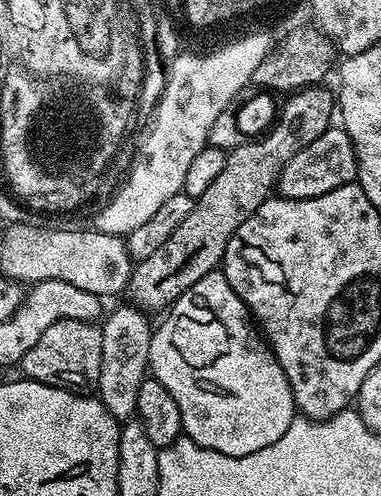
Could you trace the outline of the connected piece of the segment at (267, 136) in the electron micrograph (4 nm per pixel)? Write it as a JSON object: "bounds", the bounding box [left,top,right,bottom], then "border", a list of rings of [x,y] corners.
{"bounds":[127,83,335,311],"border":[[[318,83],[296,90],[286,100],[290,101],[280,106],[276,120],[266,132],[256,139],[245,139],[241,145],[228,150],[219,179],[195,198],[191,215],[175,227],[175,235],[152,255],[147,255],[147,259],[134,264],[127,290],[128,300],[133,305],[142,311],[168,310],[191,283],[199,283],[203,275],[214,272],[224,262],[231,235],[259,211],[263,202],[274,196],[283,167],[287,167],[291,158],[303,151],[307,143],[315,143],[323,131],[331,128],[332,121],[329,120],[335,117],[335,93],[332,88],[325,87]]]}

